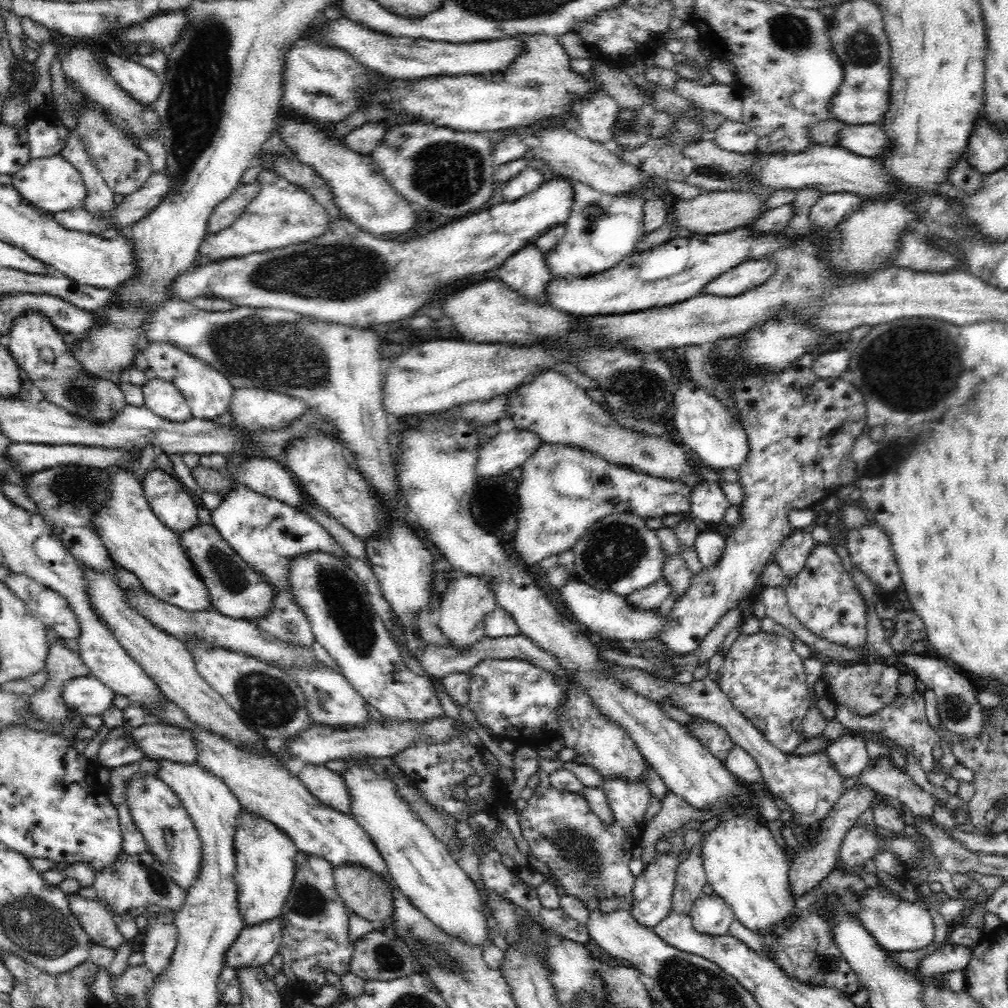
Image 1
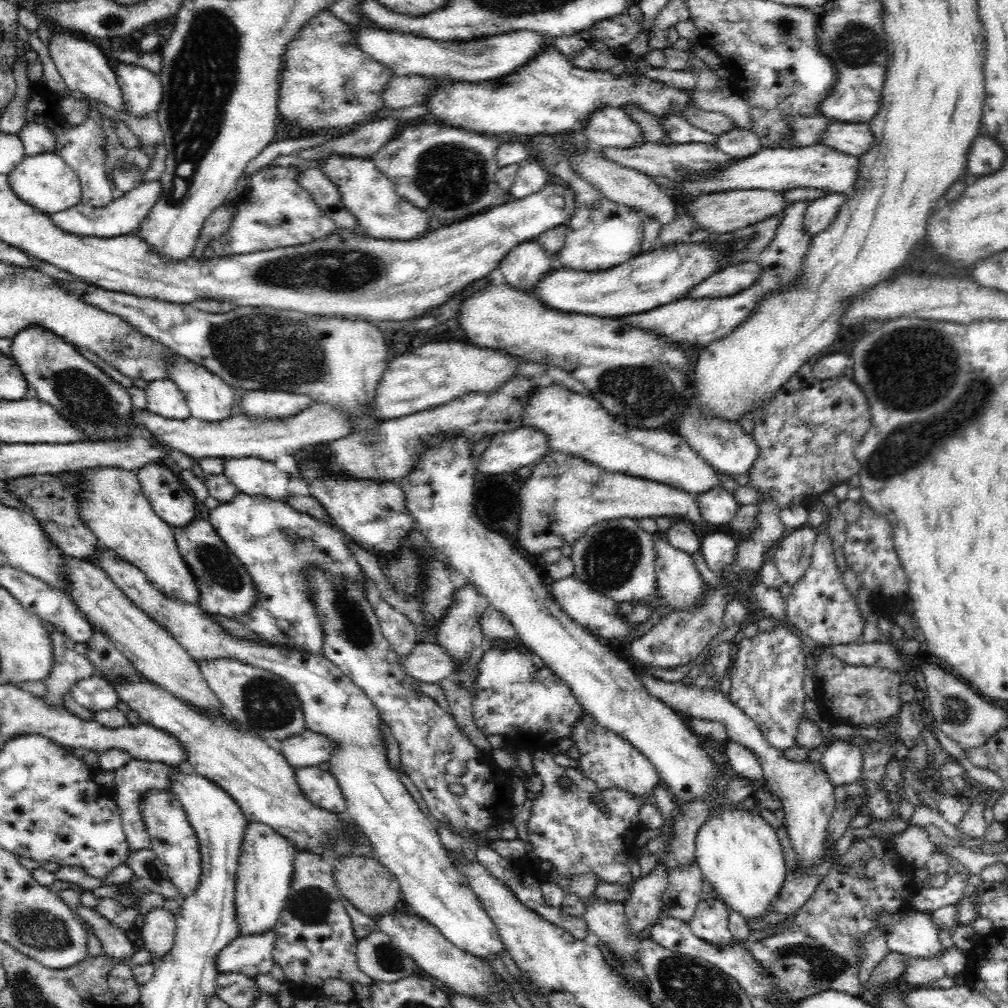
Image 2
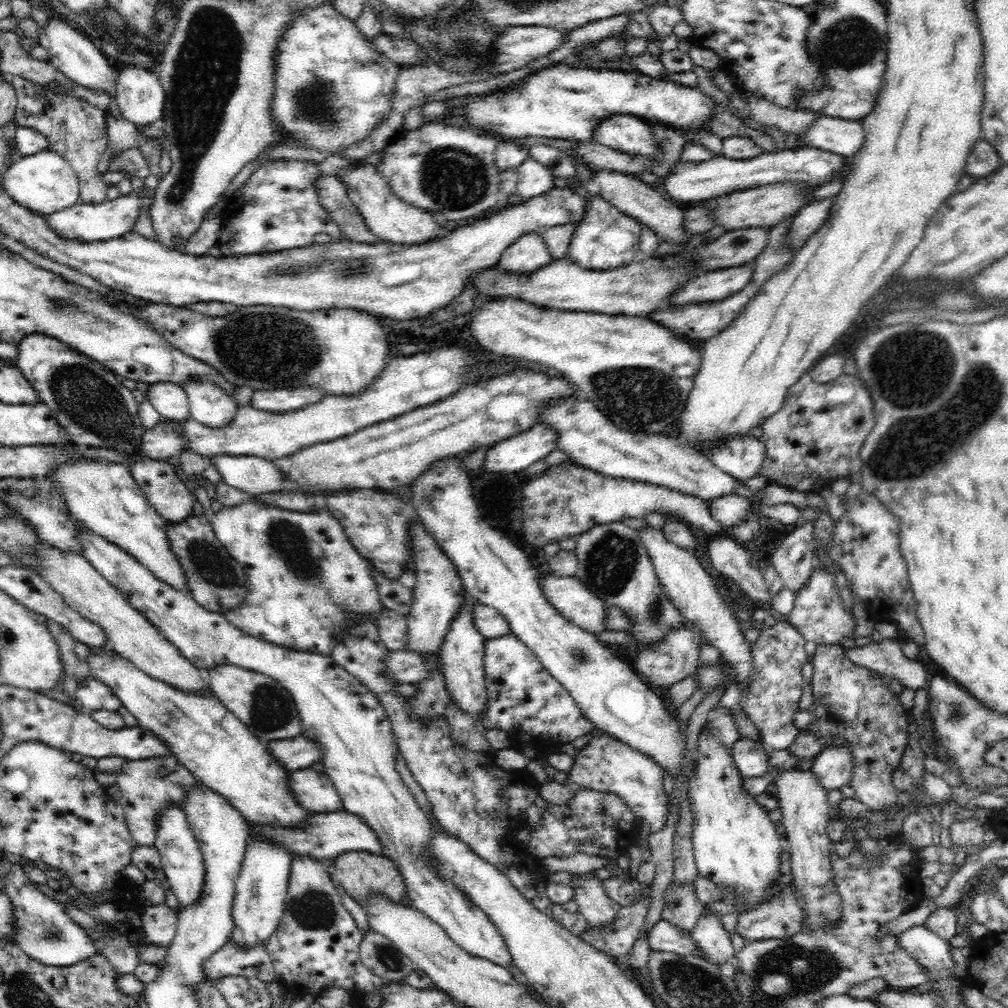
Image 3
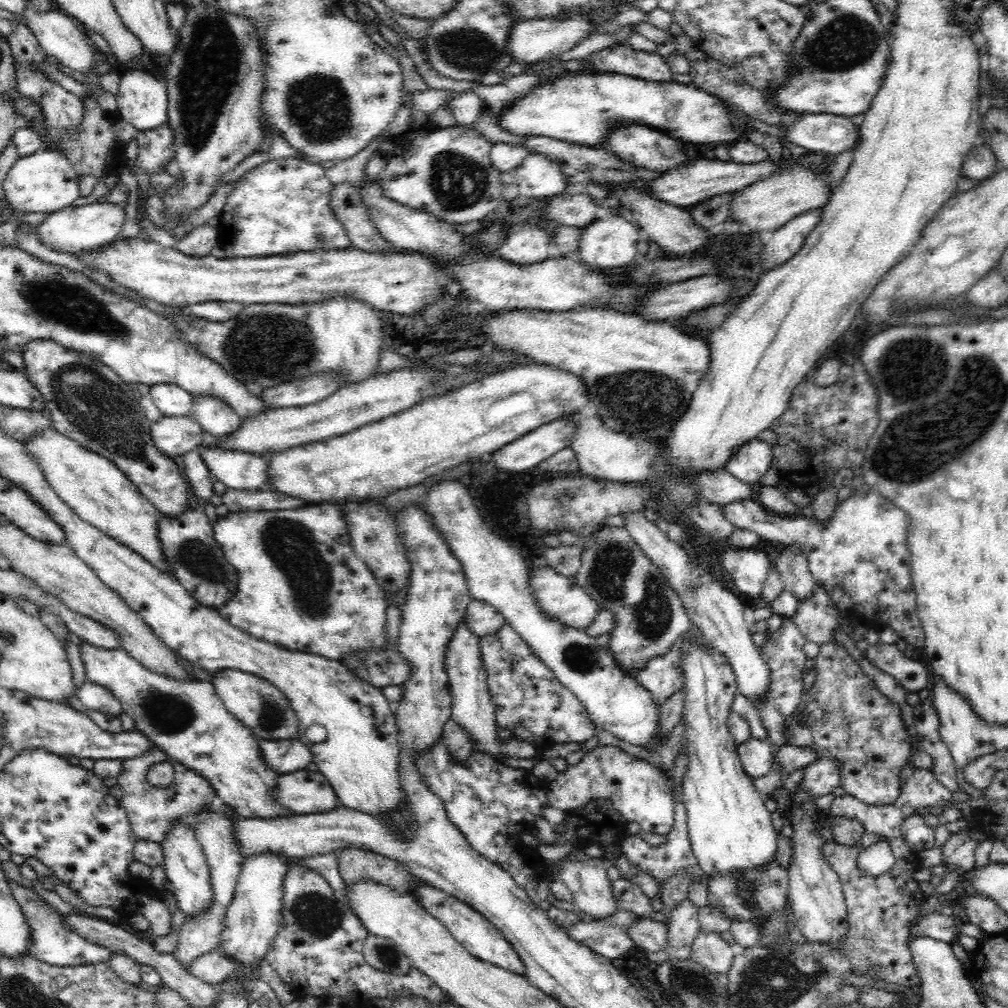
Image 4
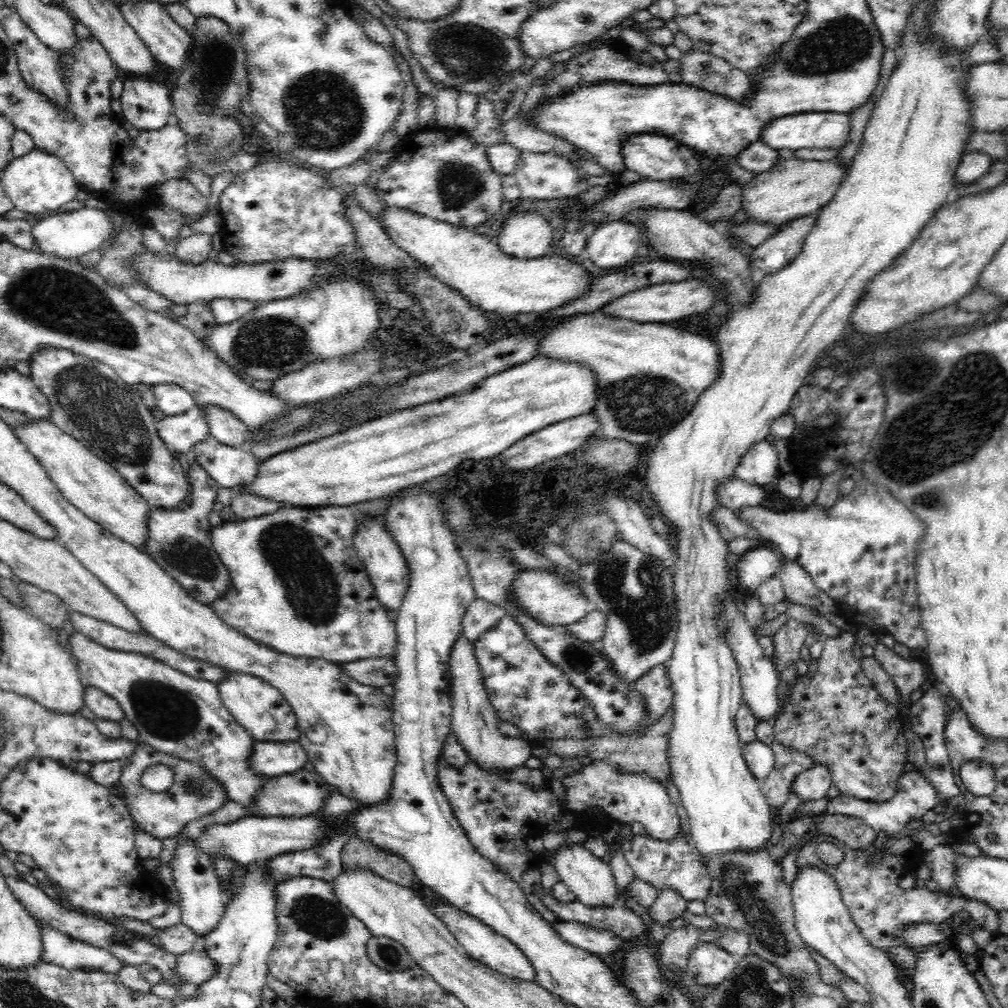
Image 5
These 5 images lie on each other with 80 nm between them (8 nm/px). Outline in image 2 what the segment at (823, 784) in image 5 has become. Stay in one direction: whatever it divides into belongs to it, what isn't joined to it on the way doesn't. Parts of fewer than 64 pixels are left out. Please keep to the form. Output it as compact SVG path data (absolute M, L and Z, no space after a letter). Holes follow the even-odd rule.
M849 740L832 741L819 762L835 786L849 785L861 778L863 754L861 748Z

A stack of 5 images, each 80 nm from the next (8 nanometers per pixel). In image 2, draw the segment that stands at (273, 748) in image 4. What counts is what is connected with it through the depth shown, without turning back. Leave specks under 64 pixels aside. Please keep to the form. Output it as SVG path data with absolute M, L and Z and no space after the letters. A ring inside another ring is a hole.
M306 729L282 741L282 756L290 766L299 769L328 762L333 755L335 744L325 734Z

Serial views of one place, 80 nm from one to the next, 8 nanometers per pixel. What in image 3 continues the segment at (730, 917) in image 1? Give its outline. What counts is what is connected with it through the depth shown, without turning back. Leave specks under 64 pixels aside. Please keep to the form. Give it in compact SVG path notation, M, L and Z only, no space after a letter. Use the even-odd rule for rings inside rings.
M707 905L692 926L690 935L696 946L707 956L707 960L719 967L734 956L729 932L724 930L719 914L715 910L709 910Z

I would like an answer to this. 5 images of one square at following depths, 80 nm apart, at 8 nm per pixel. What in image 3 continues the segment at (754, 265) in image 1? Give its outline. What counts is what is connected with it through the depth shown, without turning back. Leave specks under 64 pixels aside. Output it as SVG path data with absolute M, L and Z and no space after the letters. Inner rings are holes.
M752 264L722 268L707 273L700 274L688 281L686 286L680 287L670 298L666 305L682 306L688 302L712 302L724 300L733 294L740 292L751 280L754 270Z

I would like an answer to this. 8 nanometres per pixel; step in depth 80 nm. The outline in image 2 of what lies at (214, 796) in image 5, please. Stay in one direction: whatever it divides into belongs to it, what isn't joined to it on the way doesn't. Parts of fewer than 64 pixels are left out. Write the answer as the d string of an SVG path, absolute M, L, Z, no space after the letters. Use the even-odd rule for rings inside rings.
M132 759L128 764L113 771L114 786L112 787L113 791L110 798L118 805L122 830L124 831L124 835L126 835L129 853L136 853L140 850L149 849L148 831L144 829L142 815L140 815L140 805L138 805L140 796L142 796L144 792L152 790L152 788L159 788L160 790L162 790L162 788L170 789L168 774L172 774L172 770L174 770L174 767L161 762Z

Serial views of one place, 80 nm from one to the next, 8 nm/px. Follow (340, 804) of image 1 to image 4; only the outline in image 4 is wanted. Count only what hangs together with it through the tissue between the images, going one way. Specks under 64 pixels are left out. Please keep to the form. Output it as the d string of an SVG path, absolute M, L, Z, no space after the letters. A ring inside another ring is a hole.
M308 769L280 775L275 801L296 815L323 813L340 806L325 776Z

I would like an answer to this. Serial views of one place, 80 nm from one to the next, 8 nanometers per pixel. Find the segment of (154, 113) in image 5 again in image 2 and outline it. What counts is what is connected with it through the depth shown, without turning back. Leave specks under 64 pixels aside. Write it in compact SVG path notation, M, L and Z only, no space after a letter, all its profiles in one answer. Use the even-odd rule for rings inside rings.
M120 61L117 62L114 72L130 114L146 117L156 113L163 96L158 74L145 67Z

